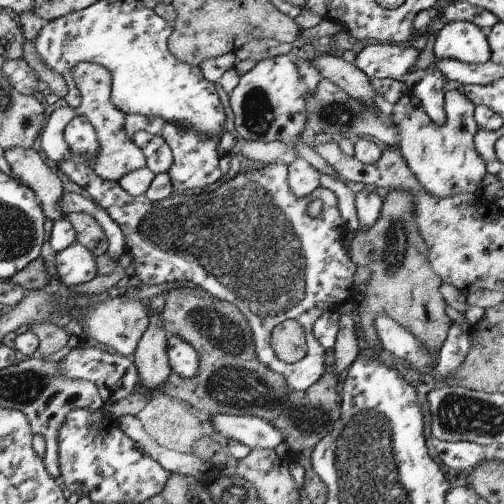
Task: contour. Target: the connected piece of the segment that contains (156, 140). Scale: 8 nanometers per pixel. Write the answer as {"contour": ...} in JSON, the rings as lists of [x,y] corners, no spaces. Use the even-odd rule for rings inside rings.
{"contour":[[[138,130],[132,136],[134,144],[142,150],[147,167],[156,175],[170,172],[173,162],[173,152],[166,140],[158,134],[150,134],[146,130]]]}

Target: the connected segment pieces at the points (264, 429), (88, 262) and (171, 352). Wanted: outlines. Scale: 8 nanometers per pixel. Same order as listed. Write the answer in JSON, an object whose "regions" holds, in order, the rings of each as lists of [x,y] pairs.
{"regions":[[[[216,414],[209,419],[214,432],[230,440],[238,440],[251,449],[274,449],[284,441],[278,428],[263,418]]],[[[78,242],[70,244],[55,256],[58,281],[65,286],[77,286],[98,276],[95,256]]],[[[170,336],[166,346],[168,346],[166,352],[172,373],[182,378],[194,378],[198,374],[200,357],[192,345],[180,336]]]]}

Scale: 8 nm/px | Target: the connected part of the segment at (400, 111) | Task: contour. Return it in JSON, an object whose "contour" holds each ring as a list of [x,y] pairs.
{"contour":[[[416,89],[406,90],[394,104],[392,122],[398,131],[399,150],[406,164],[422,184],[422,188],[438,198],[454,196],[454,194],[480,194],[482,180],[486,176],[486,162],[476,152],[474,136],[479,127],[474,116],[475,104],[470,102],[464,93],[458,90],[445,92],[445,123],[438,126],[426,114],[416,94]]]}

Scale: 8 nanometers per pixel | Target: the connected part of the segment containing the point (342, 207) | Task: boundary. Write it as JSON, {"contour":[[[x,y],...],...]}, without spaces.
{"contour":[[[323,173],[320,174],[320,187],[328,188],[336,194],[338,210],[340,210],[342,218],[346,221],[347,228],[356,231],[360,226],[355,205],[356,187],[347,185],[341,178],[336,179]]]}

